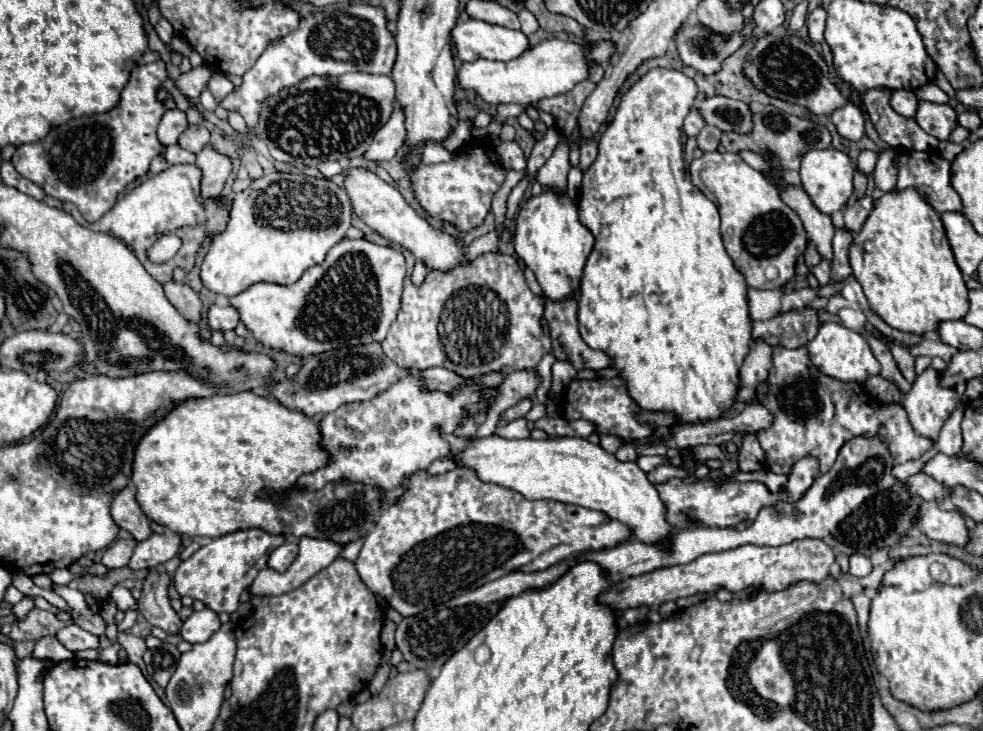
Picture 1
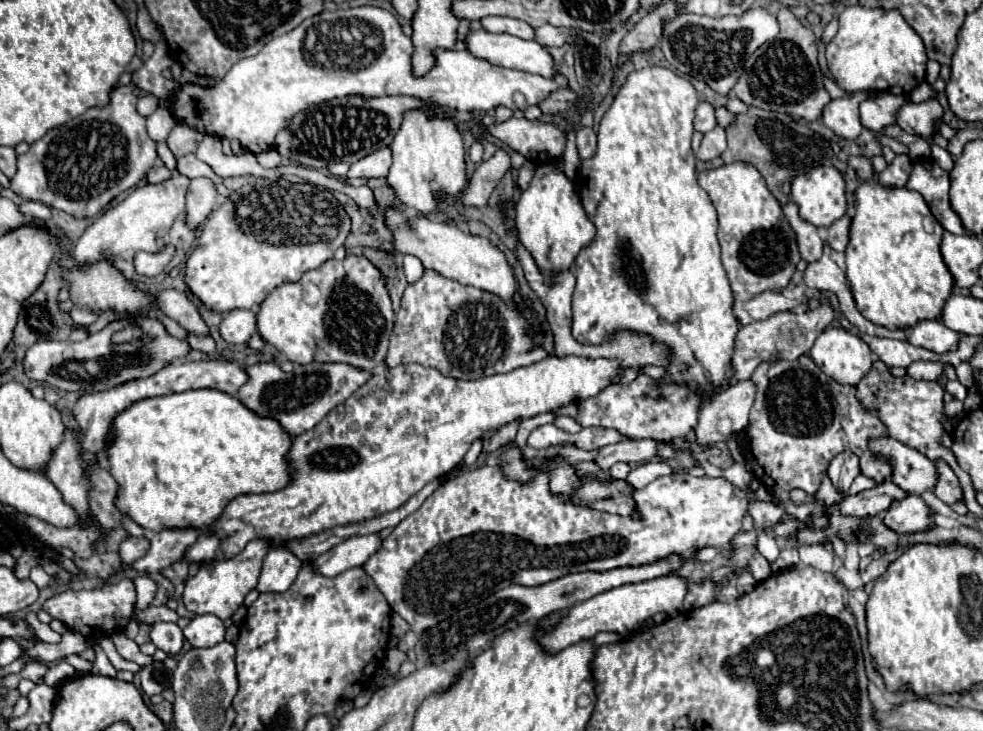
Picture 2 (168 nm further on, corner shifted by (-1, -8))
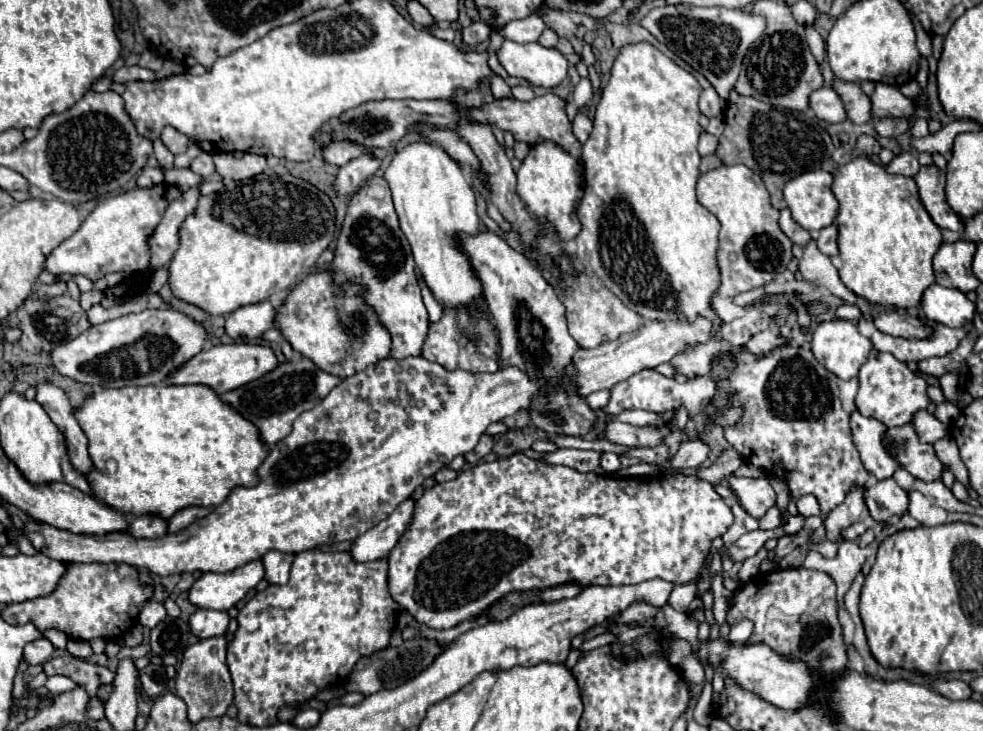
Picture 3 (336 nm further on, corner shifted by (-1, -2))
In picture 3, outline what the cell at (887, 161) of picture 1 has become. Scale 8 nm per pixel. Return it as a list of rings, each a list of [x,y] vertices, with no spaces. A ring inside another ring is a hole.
[[[903,151],[899,153],[889,165],[887,165],[887,171],[889,173],[899,173],[899,175],[905,175],[905,177],[915,177],[919,173],[921,165],[917,161],[917,157],[909,151]]]

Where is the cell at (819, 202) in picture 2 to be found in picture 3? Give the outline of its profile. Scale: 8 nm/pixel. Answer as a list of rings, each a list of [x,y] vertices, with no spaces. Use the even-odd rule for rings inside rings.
[[[819,169],[805,171],[785,185],[785,203],[803,229],[819,231],[835,221],[839,203],[831,193],[831,183],[831,173]]]

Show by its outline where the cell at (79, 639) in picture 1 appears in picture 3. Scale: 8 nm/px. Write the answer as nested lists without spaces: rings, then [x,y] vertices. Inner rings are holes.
[[[39,639],[39,641],[33,641],[33,643],[25,645],[23,661],[27,665],[43,665],[53,653],[55,653],[55,647],[51,645],[51,641],[49,639]]]

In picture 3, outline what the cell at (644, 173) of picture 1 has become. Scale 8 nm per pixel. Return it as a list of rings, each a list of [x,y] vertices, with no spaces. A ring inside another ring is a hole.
[[[647,41],[619,49],[611,79],[601,93],[595,109],[593,131],[583,143],[585,195],[577,205],[581,231],[575,237],[577,257],[587,261],[603,285],[613,291],[627,307],[651,321],[695,321],[697,315],[713,321],[713,331],[721,325],[709,301],[719,287],[717,269],[717,217],[695,197],[699,177],[697,141],[701,133],[697,99],[701,85]]]

